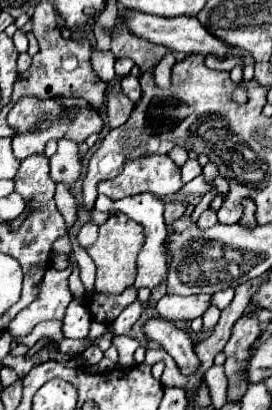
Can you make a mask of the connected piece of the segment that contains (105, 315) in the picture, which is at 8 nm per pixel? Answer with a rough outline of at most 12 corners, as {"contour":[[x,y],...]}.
{"contour":[[130,287],[124,293],[92,293],[84,303],[96,321],[112,323],[136,299]]}

